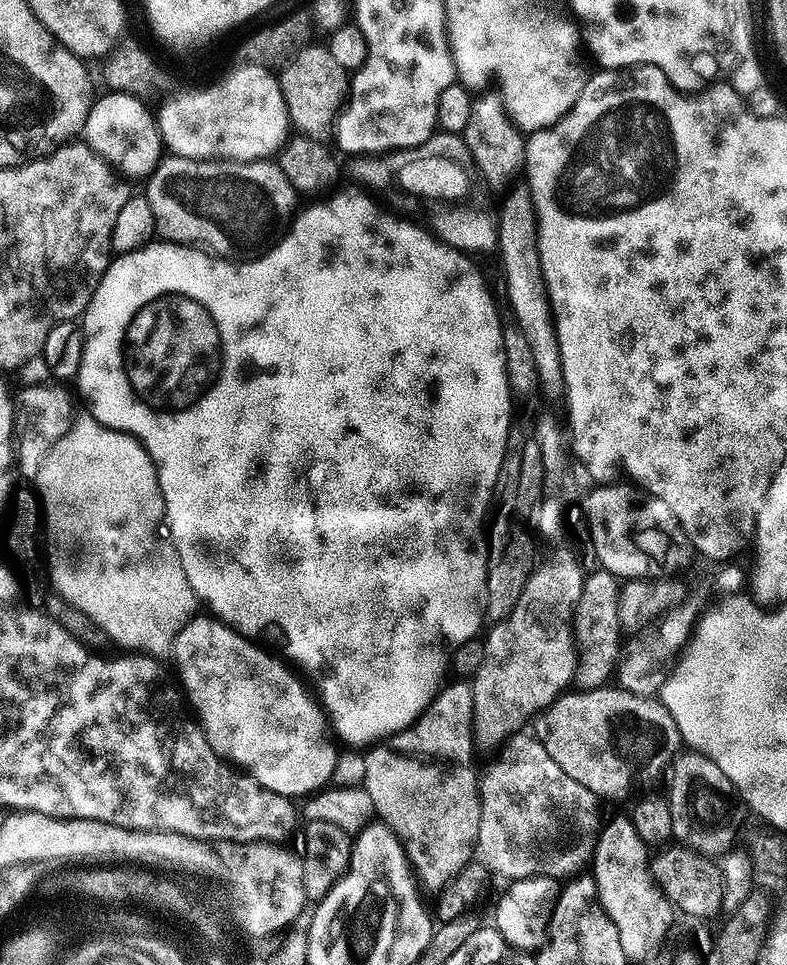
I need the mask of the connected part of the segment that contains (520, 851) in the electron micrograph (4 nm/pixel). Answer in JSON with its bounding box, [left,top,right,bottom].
[473,730,602,881]

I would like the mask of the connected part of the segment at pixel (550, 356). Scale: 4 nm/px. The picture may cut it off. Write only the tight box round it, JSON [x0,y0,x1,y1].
[495,183,564,385]

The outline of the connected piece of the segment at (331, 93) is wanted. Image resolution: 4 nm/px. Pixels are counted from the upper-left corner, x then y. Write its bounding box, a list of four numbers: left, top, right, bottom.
[279,44,349,141]

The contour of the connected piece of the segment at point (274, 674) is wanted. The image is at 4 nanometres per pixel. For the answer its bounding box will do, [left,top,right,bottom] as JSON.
[171,614,337,798]

